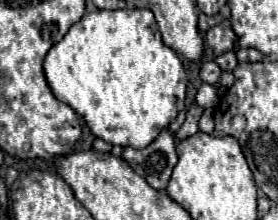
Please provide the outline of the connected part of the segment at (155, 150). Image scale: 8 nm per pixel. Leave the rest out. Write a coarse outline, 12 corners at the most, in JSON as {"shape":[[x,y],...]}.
{"shape":[[165,129],[145,149],[121,155],[137,175],[165,191],[177,163]]}

